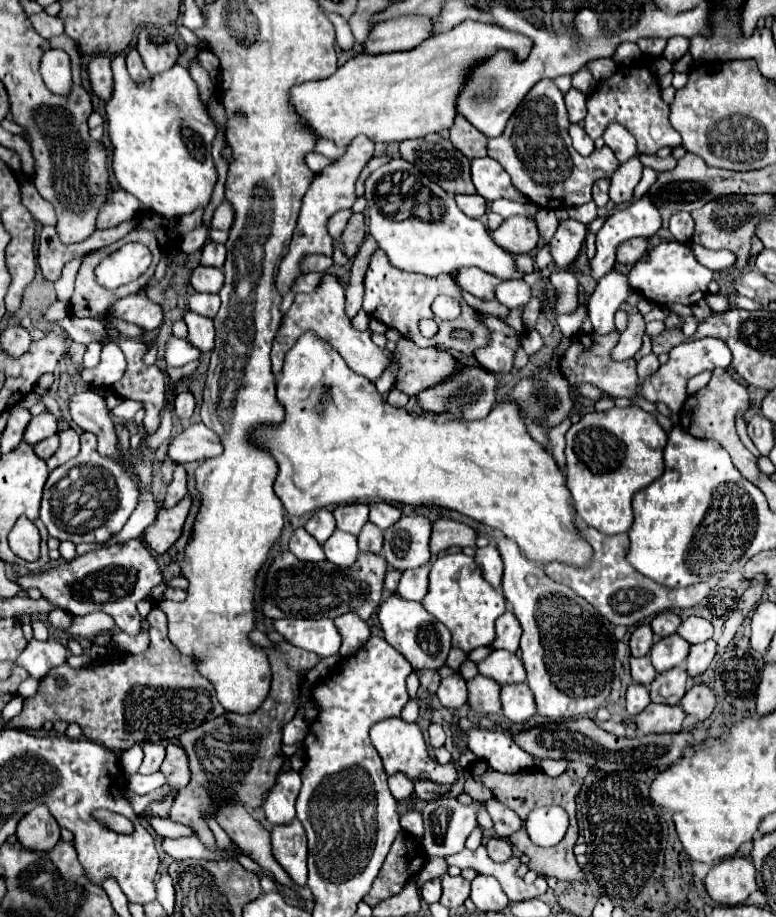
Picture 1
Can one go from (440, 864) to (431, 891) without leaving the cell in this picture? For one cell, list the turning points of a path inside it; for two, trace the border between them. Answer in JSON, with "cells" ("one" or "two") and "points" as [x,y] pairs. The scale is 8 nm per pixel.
{"cells":"two","points":[[419,889],[422,889],[422,886],[426,882],[429,882],[430,880],[433,880],[437,877],[442,877]]}

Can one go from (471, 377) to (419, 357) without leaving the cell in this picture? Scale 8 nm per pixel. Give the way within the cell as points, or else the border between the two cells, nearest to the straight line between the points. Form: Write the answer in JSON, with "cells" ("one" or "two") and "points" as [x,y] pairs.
{"cells":"two","points":[[415,398],[424,390],[429,390],[434,386],[443,385],[444,382],[451,381],[452,378],[463,372],[464,367]]}

